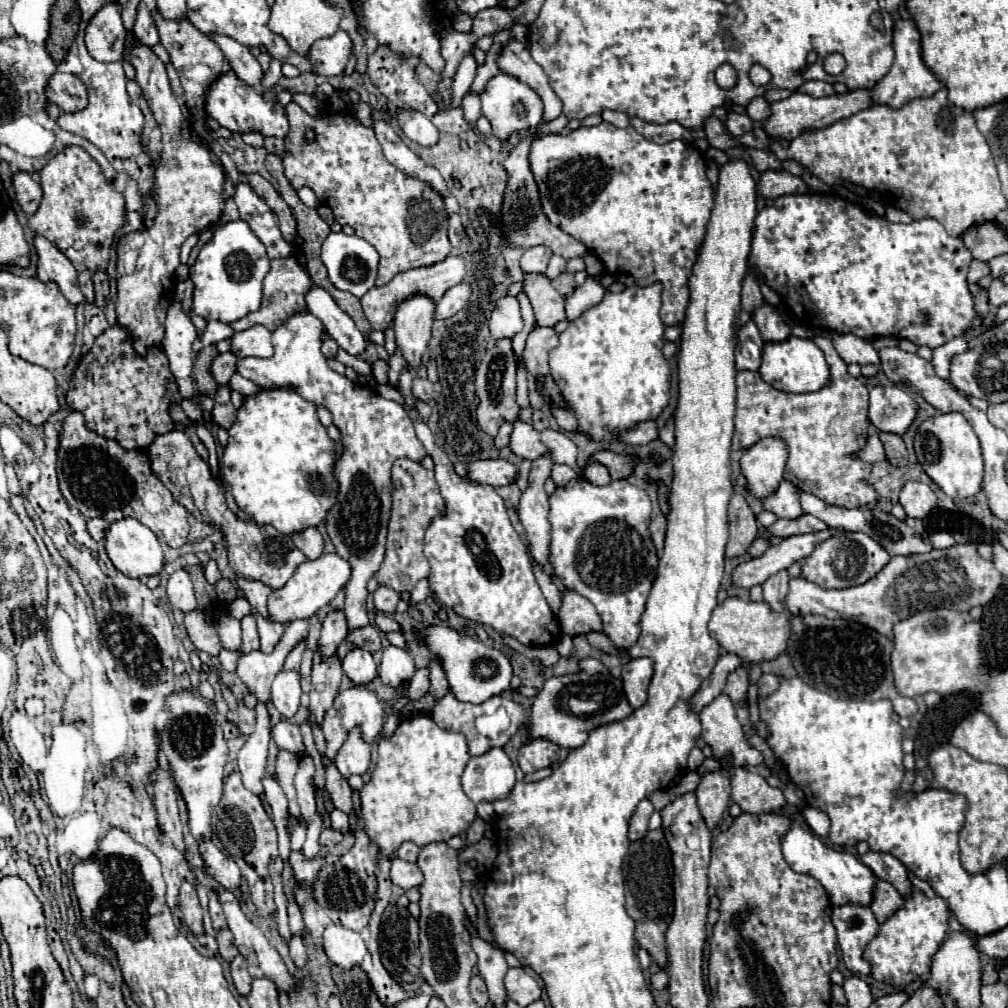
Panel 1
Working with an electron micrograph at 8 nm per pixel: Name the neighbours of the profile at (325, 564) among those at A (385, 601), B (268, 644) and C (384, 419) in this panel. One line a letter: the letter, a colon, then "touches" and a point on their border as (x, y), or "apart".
A: apart
B: touches (275, 621)
C: touches (349, 567)

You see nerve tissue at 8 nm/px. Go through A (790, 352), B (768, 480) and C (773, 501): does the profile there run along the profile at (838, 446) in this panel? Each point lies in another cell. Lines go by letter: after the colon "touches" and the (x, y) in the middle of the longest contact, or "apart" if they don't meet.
A: touches (802, 392)
B: touches (778, 438)
C: touches (793, 483)

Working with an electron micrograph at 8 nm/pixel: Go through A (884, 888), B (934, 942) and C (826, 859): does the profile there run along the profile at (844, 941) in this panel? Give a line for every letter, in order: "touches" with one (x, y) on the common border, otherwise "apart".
A: touches (873, 914)
B: touches (865, 946)
C: touches (851, 903)

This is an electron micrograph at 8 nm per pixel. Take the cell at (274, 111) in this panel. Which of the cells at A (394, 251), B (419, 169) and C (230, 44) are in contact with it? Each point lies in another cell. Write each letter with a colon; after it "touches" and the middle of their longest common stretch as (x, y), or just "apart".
A: touches (287, 121)
B: apart
C: touches (241, 79)

